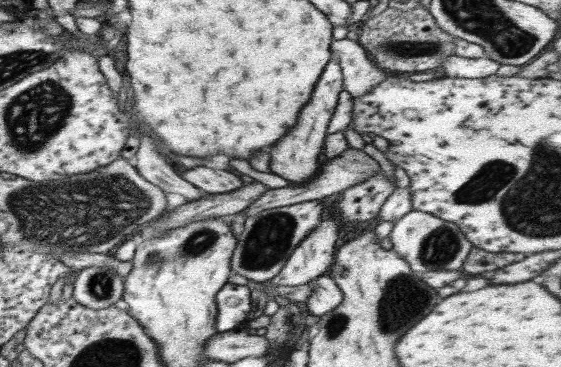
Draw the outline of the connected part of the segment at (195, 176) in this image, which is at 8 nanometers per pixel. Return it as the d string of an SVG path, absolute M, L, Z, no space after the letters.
M194 167L181 173L181 177L194 185L204 195L226 194L237 189L242 182L234 174L209 167Z

